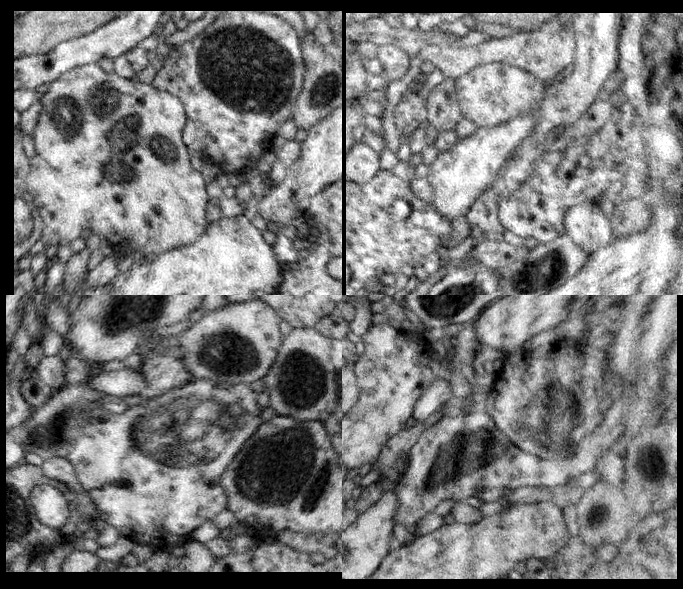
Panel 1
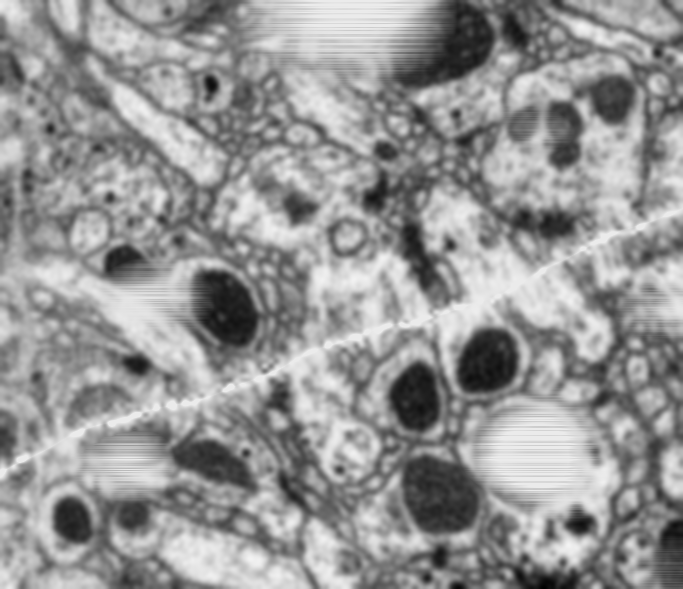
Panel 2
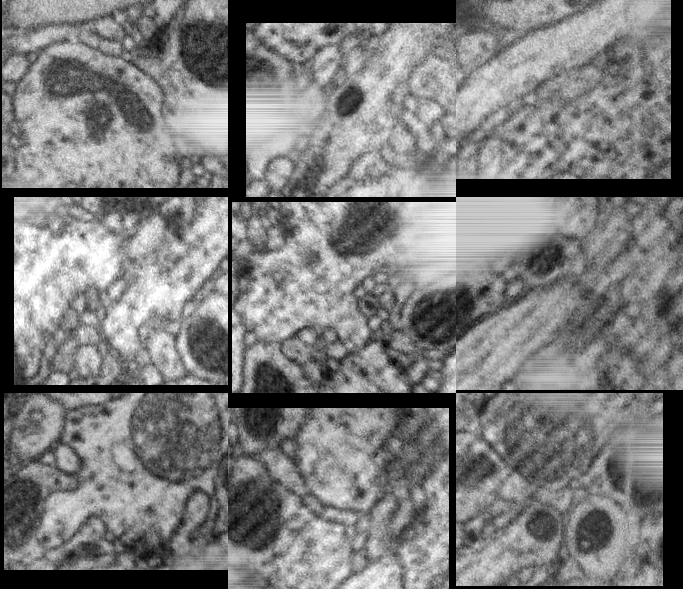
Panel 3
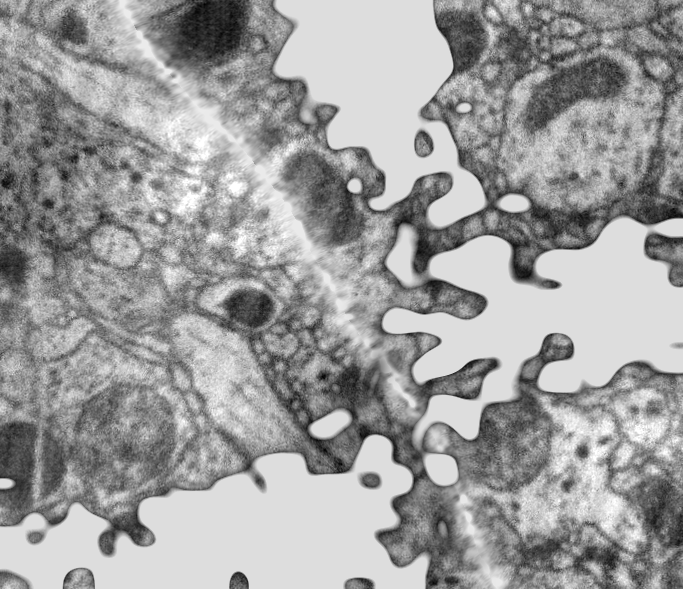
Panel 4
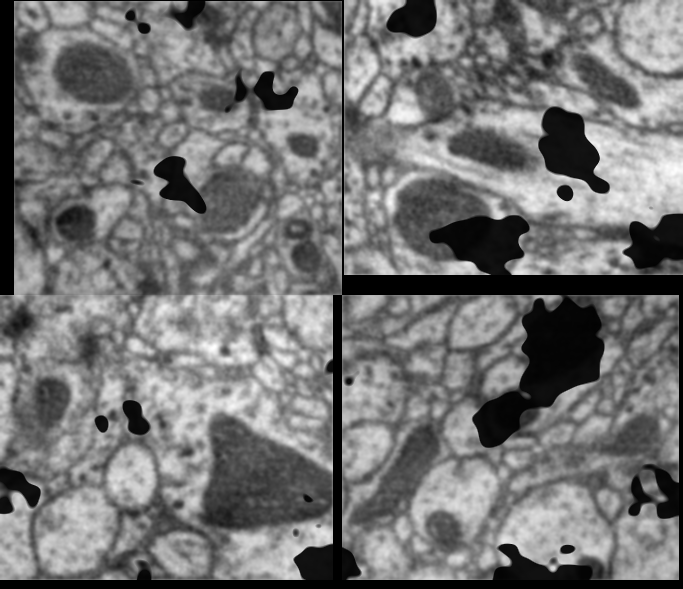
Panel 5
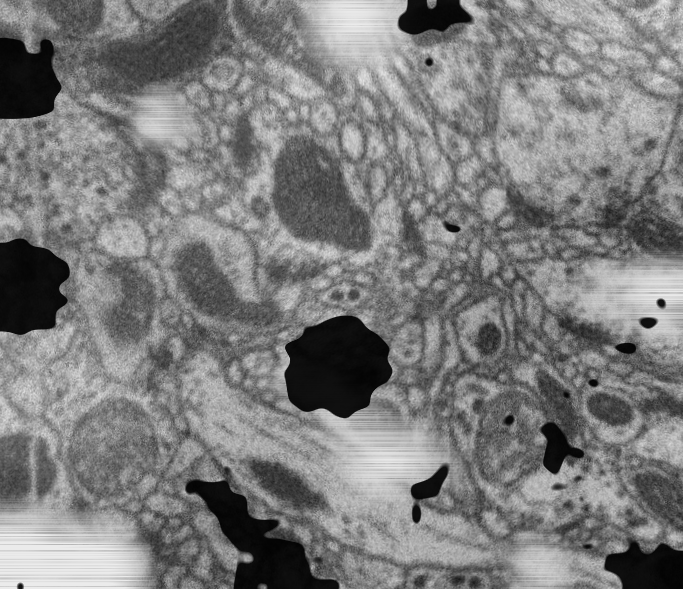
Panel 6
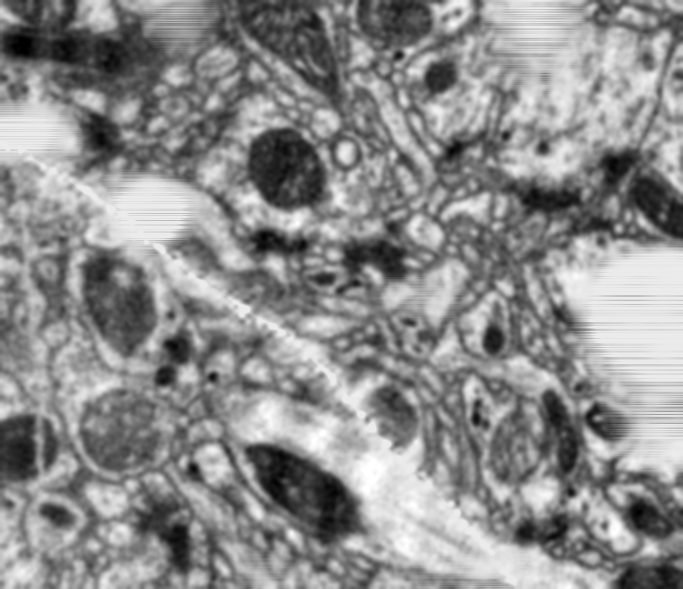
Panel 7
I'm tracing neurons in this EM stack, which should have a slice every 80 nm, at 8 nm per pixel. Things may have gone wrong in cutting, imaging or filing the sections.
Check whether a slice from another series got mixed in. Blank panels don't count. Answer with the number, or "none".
5

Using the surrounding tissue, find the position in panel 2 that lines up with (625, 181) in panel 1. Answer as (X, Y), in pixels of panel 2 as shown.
(48, 189)

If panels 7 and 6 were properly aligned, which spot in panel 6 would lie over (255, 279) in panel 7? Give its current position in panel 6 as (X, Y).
(266, 307)

